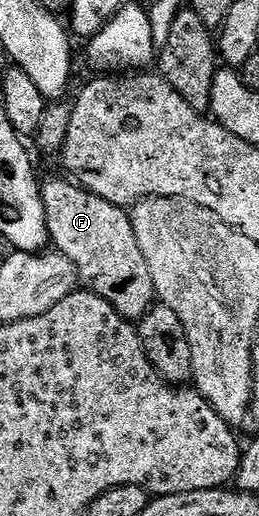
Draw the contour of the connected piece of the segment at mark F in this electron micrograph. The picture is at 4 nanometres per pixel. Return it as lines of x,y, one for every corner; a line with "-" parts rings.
44,180
44,209
48,234
55,251
74,262
78,280
87,291
98,294
127,320
139,322
157,303
154,278
138,238
134,234
131,215
121,205
106,202
93,192
68,180

